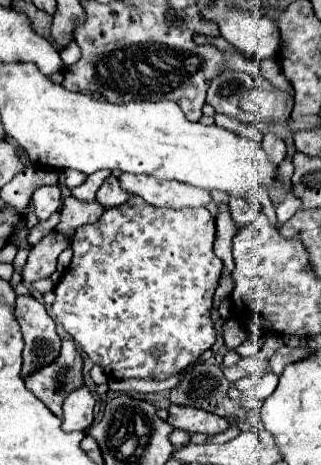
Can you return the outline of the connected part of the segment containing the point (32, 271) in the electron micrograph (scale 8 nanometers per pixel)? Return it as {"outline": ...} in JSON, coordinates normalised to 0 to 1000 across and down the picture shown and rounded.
{"outline":[[[156,499],[137,508],[87,546],[81,576],[69,585],[75,606],[106,606],[125,598],[156,598],[156,589],[174,581],[174,559],[193,538],[218,533],[212,508],[187,499]]]}

